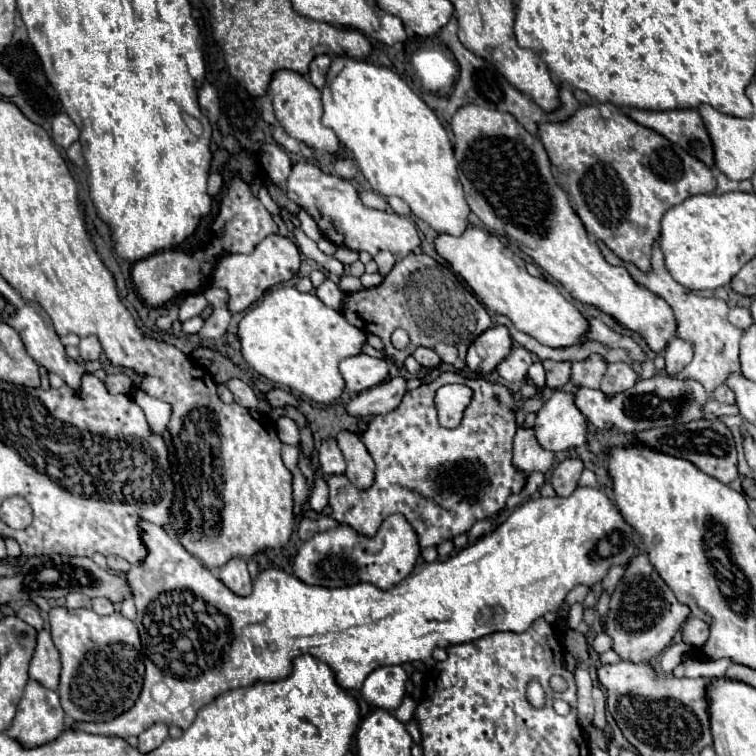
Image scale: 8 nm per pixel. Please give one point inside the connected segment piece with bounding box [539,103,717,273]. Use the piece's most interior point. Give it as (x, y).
(621, 177)

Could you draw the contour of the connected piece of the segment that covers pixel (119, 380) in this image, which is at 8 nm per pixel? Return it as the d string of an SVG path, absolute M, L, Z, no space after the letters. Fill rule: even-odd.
M111 373L105 379L105 385L111 393L129 393L133 389L133 379L127 373Z

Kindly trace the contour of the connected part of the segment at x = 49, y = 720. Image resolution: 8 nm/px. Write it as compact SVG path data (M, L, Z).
M29 679L13 725L7 731L9 737L17 739L25 747L39 747L57 739L63 729L65 713L59 703L59 695L39 685L39 681Z

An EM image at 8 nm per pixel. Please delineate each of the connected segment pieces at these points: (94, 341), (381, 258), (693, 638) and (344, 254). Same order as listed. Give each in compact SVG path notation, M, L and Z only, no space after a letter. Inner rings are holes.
M95 335L83 337L81 343L79 343L79 351L81 351L81 359L85 359L85 361L93 361L93 359L97 359L99 353L101 353L99 339L97 339Z
M379 251L379 253L375 255L375 263L379 265L379 273L385 277L385 275L393 269L395 257L393 257L389 251Z
M693 615L687 617L683 623L683 641L691 647L703 647L709 637L709 625L703 619L697 619Z
M338 247L333 257L341 261L343 264L350 265L359 259L359 253L355 251L349 251L347 247Z

